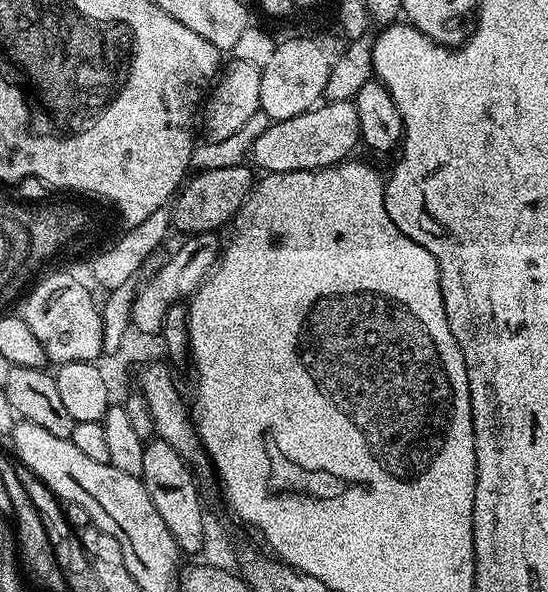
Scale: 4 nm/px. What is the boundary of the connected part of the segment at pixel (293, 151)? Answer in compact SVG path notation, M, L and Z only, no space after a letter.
M352 101L317 104L293 119L274 121L254 140L251 149L252 165L270 174L293 174L298 170L324 170L348 159L359 146L357 107Z

